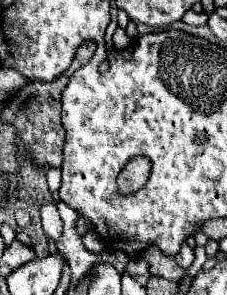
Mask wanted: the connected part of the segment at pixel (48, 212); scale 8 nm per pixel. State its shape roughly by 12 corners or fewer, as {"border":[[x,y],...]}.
{"border":[[55,203],[41,207],[45,235],[57,241],[63,225]]}

